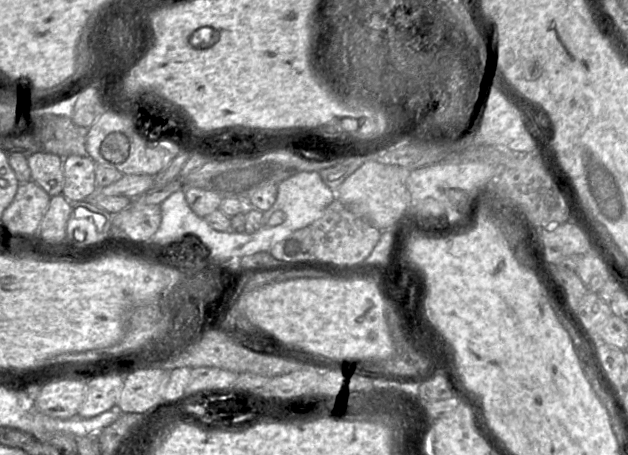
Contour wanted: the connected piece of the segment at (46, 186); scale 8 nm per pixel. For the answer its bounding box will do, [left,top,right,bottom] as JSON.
[27,151,64,197]

